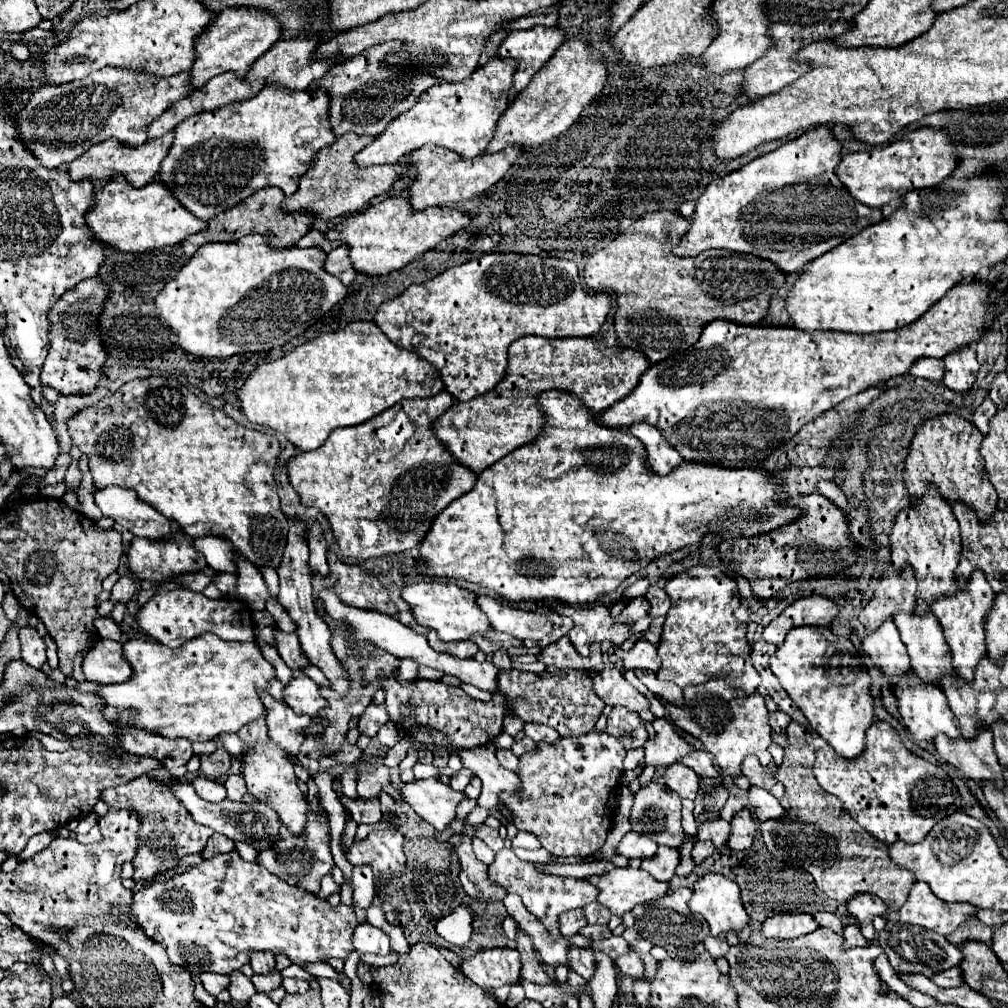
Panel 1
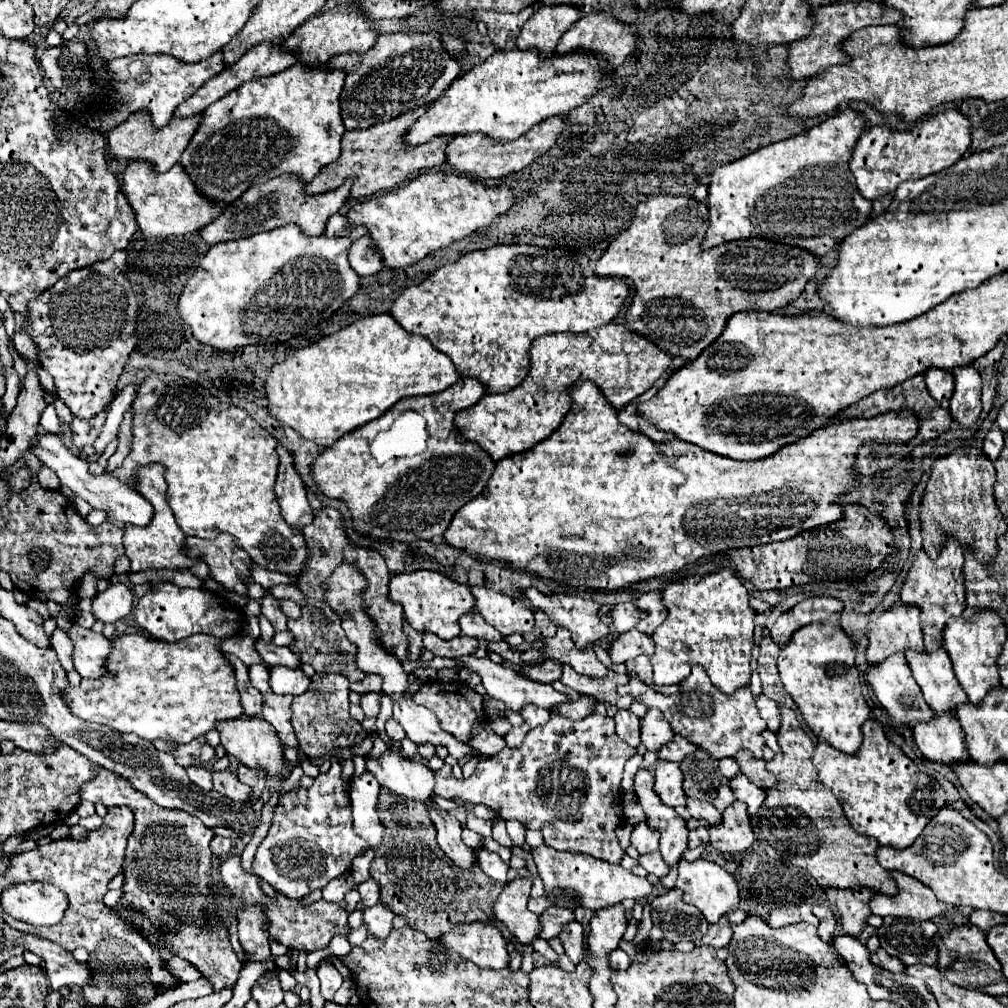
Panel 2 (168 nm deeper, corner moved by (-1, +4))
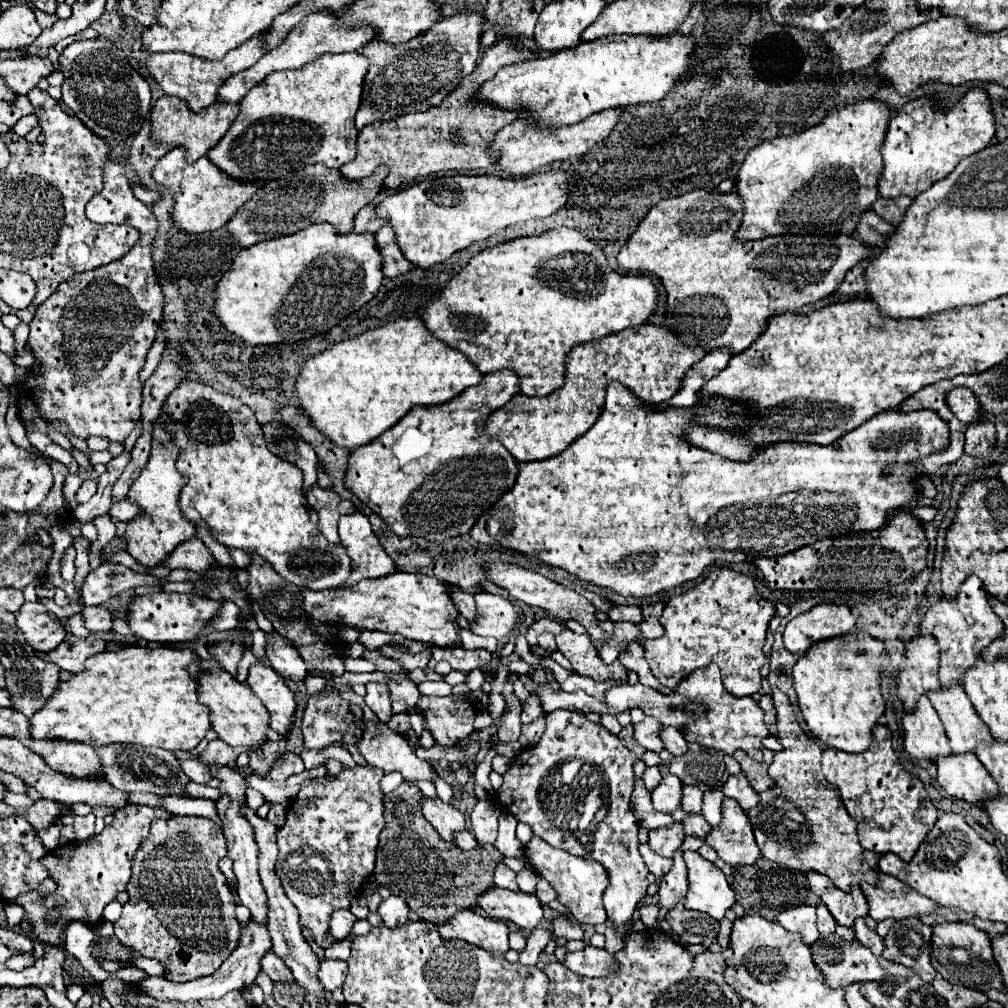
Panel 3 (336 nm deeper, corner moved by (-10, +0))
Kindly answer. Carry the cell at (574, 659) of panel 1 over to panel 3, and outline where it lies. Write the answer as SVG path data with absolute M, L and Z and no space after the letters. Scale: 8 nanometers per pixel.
M562 630L556 636L556 644L558 650L564 650L564 656L568 654L568 658L572 658L574 670L582 676L588 676L592 680L626 680L626 668L622 664L604 664L602 658L598 656L596 646L592 644L592 640L586 636L582 638L580 634L574 634L572 630Z

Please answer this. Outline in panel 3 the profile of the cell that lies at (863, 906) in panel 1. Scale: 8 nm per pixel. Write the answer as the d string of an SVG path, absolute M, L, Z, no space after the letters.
M808 872L808 880L812 892L828 906L830 914L840 926L854 926L858 918L864 918L868 914L868 902L860 888L844 892L836 888L828 878L816 872Z

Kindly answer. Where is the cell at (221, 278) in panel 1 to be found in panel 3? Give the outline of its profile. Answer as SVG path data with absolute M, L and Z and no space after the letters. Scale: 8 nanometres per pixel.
M312 224L292 236L264 240L238 252L232 268L214 286L212 314L222 326L250 346L300 342L314 334L328 332L346 316L374 298L382 284L382 258L374 234L338 234L330 224Z

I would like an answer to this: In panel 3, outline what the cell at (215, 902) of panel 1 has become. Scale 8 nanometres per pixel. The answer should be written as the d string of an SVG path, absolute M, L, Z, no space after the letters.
M336 910L330 918L330 936L334 940L348 938L352 934L352 926L356 922L356 916L350 910Z

